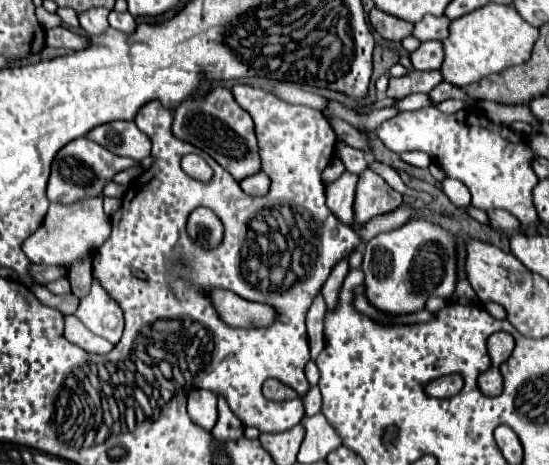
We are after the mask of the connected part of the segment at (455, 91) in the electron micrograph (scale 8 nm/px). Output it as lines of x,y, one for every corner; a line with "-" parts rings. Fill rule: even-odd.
441,82
439,86
435,86
431,92
429,92
429,98
433,102
443,102
447,98
459,98
459,100
469,100
467,92
459,86
451,86
449,82

